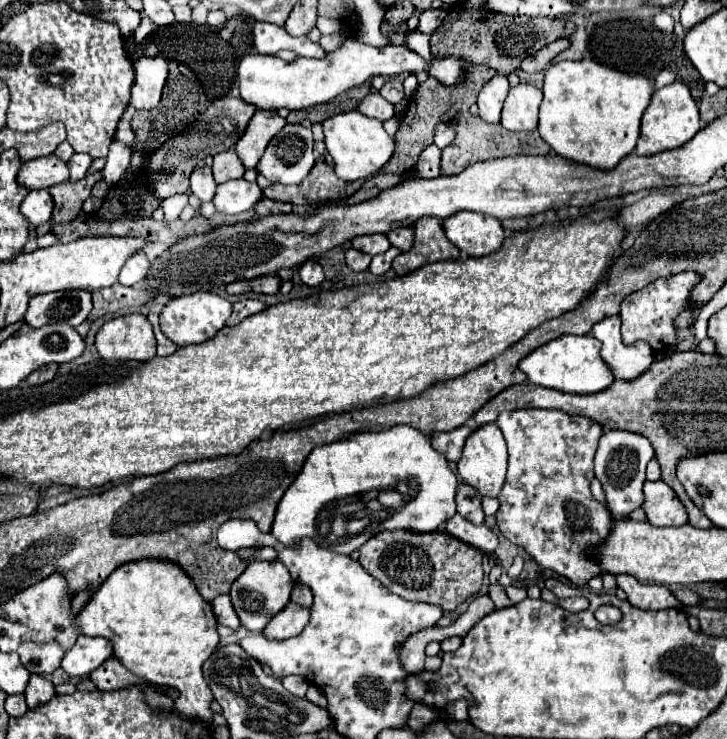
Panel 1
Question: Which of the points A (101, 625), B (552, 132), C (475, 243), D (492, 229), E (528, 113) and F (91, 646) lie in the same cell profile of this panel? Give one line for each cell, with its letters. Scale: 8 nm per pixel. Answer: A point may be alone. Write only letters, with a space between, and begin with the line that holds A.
A
B
C D
E
F

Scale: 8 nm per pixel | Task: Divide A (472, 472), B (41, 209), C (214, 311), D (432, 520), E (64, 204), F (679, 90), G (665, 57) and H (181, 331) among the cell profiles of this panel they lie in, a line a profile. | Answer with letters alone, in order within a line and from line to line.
A
B
C H
D
E
F
G

